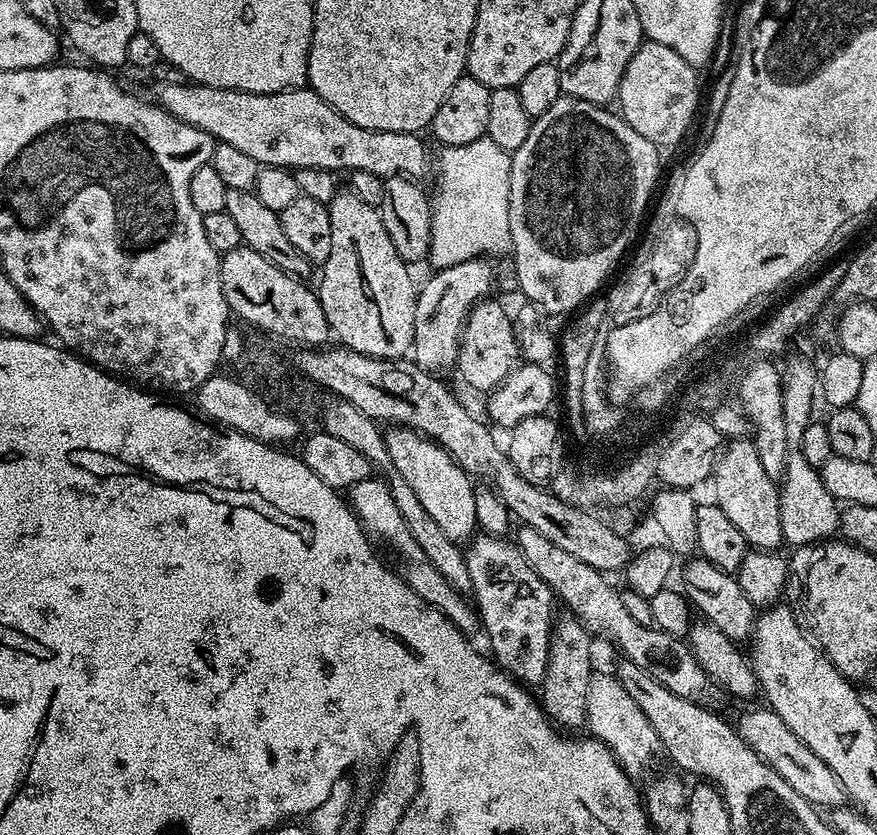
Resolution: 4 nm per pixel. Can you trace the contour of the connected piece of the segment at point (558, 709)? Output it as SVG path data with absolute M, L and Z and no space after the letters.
M567 618L561 624L559 621L551 631L547 672L542 681L542 707L549 718L565 729L583 729L586 724L587 688L594 684L594 680L588 677L592 672L592 656L588 653L588 644L589 634L576 619Z

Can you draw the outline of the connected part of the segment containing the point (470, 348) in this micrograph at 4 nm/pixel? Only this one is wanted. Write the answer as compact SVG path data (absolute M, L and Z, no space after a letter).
M485 298L472 308L468 321L464 324L464 331L460 342L460 359L458 361L458 373L472 388L477 388L482 394L488 394L499 388L504 379L511 374L521 359L519 342L515 338L515 326L513 317L504 313L504 308L493 298Z

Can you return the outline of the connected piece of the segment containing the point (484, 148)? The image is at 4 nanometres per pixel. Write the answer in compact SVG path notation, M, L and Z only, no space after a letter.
M486 134L454 148L443 147L438 162L436 192L432 194L431 246L428 250L428 262L439 270L459 264L459 262L479 258L493 258L498 254L507 255L512 249L509 228L509 196L511 153L502 150Z

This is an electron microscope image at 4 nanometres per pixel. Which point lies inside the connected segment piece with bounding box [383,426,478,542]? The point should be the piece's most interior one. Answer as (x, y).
(447, 493)

